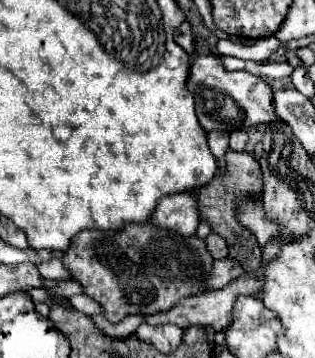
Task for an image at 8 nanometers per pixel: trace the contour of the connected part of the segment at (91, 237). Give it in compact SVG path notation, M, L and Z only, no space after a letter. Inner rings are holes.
M130 223L120 231L80 231L62 259L70 279L78 281L84 295L98 301L110 323L128 315L152 315L170 309L182 297L204 291L204 281L214 259L198 237L176 235L152 223Z

